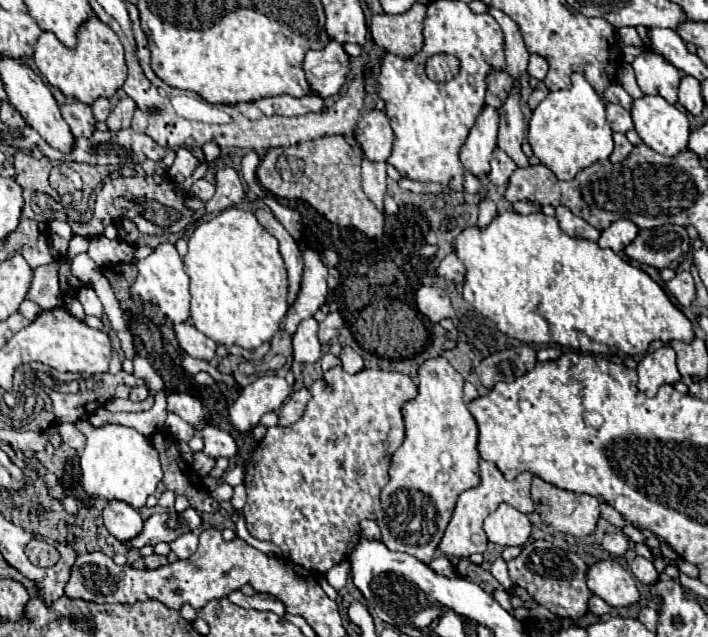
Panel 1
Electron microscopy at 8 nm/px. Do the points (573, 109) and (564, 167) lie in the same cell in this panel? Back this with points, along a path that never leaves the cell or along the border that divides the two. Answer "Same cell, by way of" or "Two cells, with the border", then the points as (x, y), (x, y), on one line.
Same cell, by way of (574, 137)

